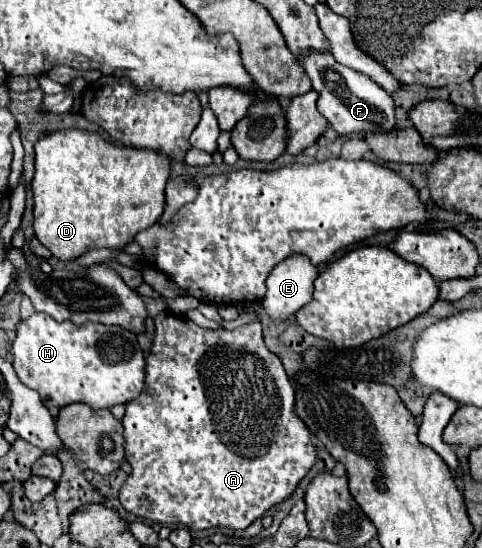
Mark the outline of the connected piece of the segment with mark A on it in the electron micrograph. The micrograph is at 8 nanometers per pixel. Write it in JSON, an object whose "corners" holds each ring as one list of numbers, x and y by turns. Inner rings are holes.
{"corners":[[164,310,158,316,154,316,154,326,156,326,156,332,154,332,152,348,146,356,144,390,138,398,134,398,126,404,126,414,122,418,124,440,126,440,126,458,132,466,132,474,128,476,128,480,124,482,124,486,120,490,120,502,134,516,140,516,146,520,156,520,156,522,162,522,168,526,182,524,192,530,204,530,204,528,214,528,214,526,224,526,224,528,234,528,234,530,248,528,270,506,288,498,294,492,296,484,306,476,306,472,316,462,316,448,310,440,310,430,294,412,294,390,288,382,284,366,282,366,280,358,264,346,260,320,238,326,234,330,206,330,206,328,196,326,192,320,188,320,184,316,174,316]]}

